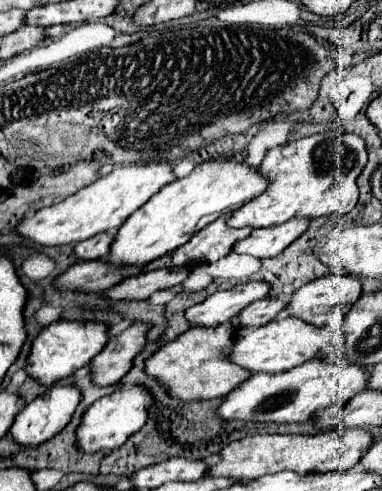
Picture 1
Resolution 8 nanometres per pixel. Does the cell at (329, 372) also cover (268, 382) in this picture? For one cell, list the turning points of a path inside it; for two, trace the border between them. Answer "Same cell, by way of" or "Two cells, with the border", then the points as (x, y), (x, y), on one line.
Same cell, by way of (322, 370)

